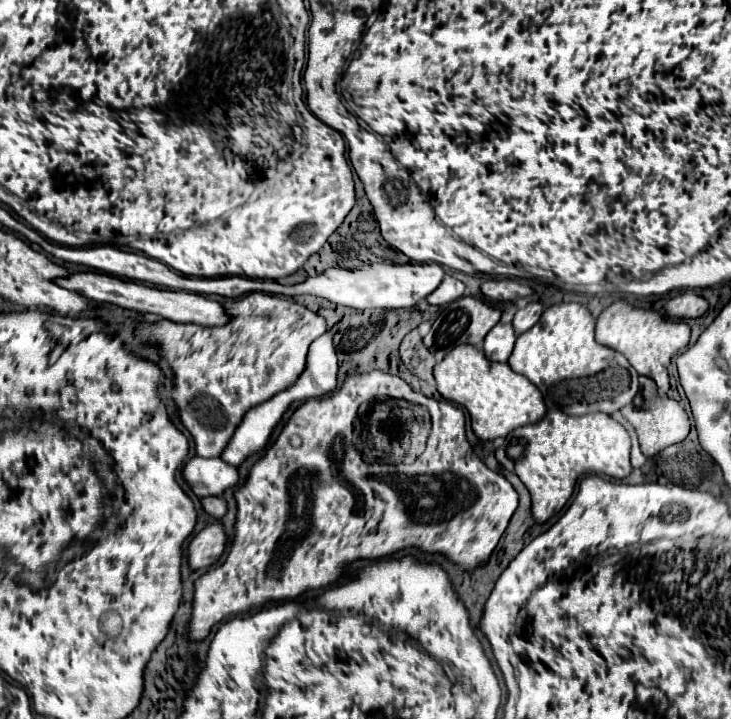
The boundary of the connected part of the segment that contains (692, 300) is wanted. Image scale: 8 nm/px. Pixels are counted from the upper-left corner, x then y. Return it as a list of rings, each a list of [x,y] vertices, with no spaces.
[[[695,292],[677,294],[665,304],[667,314],[673,318],[699,318],[707,312],[707,308],[709,308],[707,300]]]

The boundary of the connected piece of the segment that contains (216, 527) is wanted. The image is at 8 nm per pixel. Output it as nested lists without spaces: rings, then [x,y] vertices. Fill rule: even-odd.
[[[209,524],[193,536],[187,548],[187,562],[193,570],[213,566],[227,548],[227,536],[221,524]]]

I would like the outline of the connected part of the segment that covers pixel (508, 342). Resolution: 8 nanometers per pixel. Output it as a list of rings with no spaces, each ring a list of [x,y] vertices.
[[[497,324],[487,336],[485,336],[485,356],[493,362],[507,362],[507,358],[513,352],[515,344],[515,332],[511,324]]]

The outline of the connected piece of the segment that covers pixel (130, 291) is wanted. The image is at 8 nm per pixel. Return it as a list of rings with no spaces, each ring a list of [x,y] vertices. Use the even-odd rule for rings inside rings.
[[[77,272],[69,278],[59,280],[63,288],[69,290],[81,290],[87,298],[97,300],[97,302],[111,302],[127,310],[135,312],[151,312],[163,318],[169,318],[173,322],[191,322],[191,324],[201,324],[201,326],[221,326],[229,322],[229,316],[225,314],[223,306],[215,300],[209,300],[201,294],[191,294],[191,292],[179,292],[179,290],[161,290],[161,288],[151,288],[143,286],[137,282],[127,282],[117,276],[107,276],[107,274],[93,274],[93,272]]]

